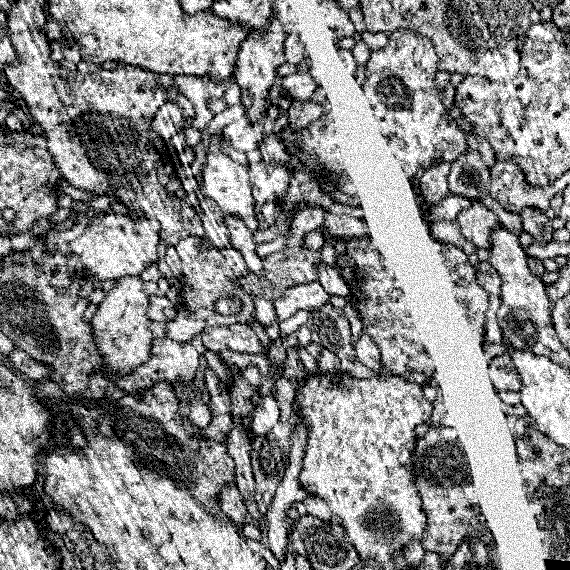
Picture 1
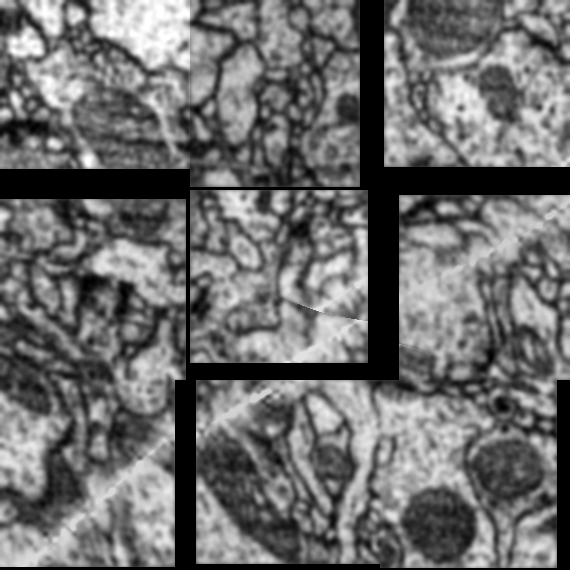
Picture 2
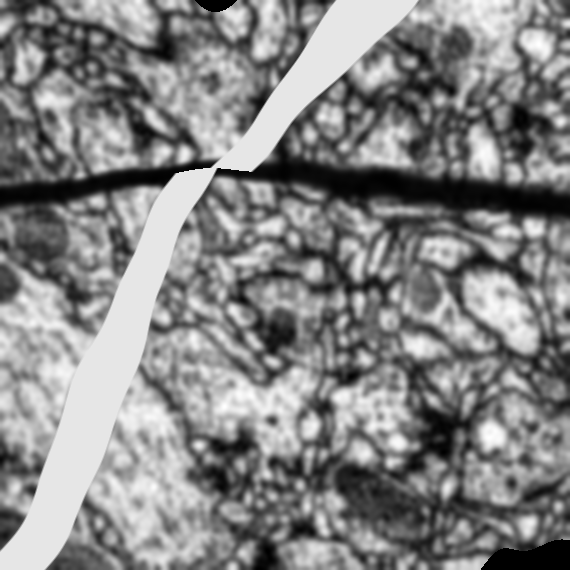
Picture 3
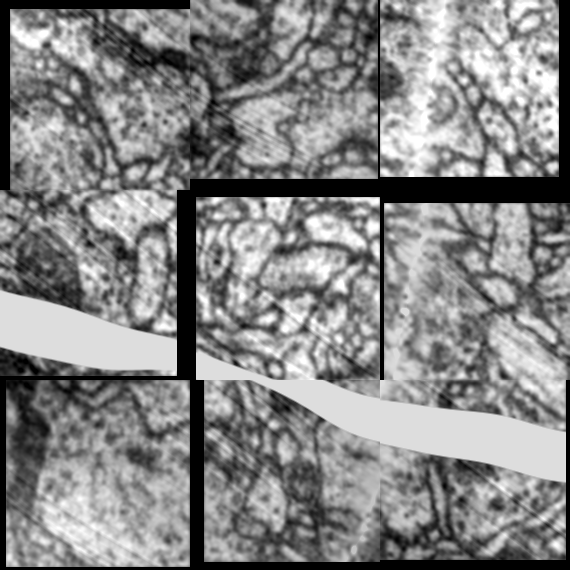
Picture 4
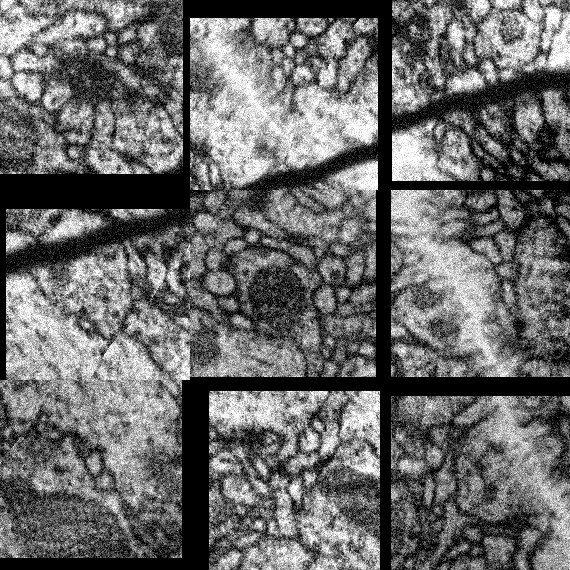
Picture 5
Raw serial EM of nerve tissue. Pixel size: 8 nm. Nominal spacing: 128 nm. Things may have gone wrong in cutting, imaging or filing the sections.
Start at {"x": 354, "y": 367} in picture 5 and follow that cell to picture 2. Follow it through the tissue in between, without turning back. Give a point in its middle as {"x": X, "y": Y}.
{"x": 426, "y": 495}

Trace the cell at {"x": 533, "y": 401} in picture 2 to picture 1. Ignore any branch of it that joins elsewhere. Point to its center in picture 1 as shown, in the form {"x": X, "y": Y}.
{"x": 502, "y": 372}

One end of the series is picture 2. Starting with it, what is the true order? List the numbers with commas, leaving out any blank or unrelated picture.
2, 1, 4, 3, 5

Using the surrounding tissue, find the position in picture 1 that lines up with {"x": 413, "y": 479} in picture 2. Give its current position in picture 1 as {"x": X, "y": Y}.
{"x": 358, "y": 480}

